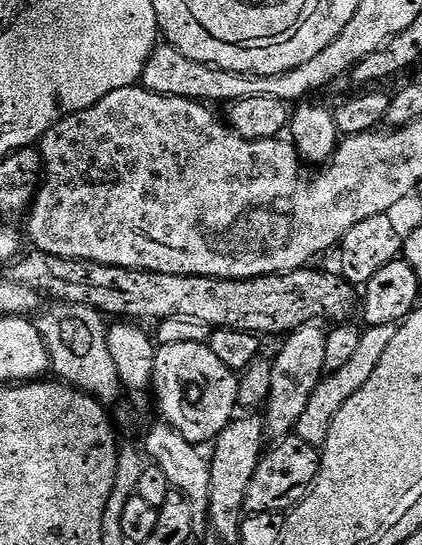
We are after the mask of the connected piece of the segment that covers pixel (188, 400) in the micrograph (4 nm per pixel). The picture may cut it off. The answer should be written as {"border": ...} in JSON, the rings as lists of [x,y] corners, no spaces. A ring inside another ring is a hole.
{"border":[[[175,340],[172,344],[164,345],[159,352],[159,367],[155,372],[155,388],[157,384],[157,400],[161,403],[161,412],[164,423],[168,424],[170,428],[175,429],[179,434],[183,434],[183,438],[187,438],[195,446],[201,446],[201,443],[211,442],[216,439],[218,433],[222,431],[229,424],[229,421],[234,419],[235,412],[233,412],[233,404],[238,403],[237,398],[237,382],[238,377],[227,366],[223,366],[223,362],[219,362],[219,358],[215,358],[215,354],[209,349],[208,343],[198,342],[195,340]]]}

